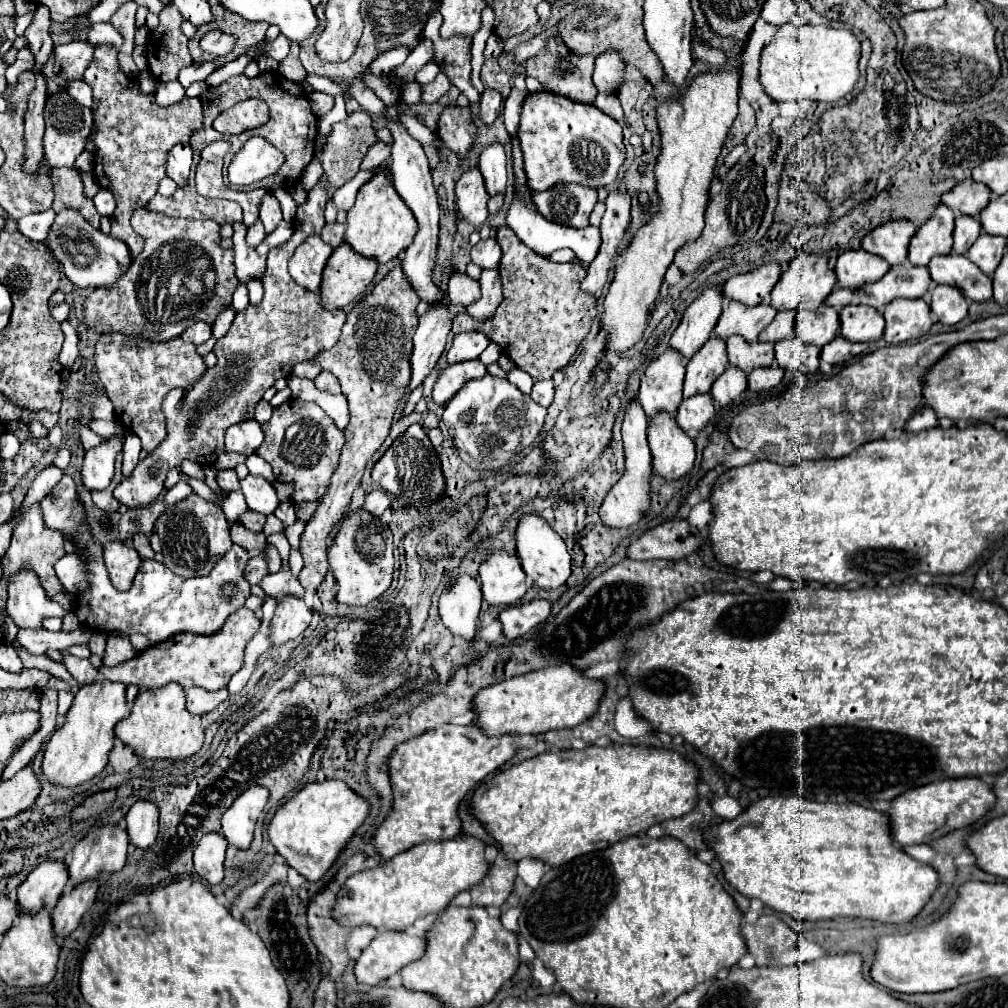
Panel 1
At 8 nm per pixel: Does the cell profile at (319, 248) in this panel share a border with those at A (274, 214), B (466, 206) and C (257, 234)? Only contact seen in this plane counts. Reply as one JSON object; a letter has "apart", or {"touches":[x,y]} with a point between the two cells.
{"A":"apart","B":"apart","C":"apart"}

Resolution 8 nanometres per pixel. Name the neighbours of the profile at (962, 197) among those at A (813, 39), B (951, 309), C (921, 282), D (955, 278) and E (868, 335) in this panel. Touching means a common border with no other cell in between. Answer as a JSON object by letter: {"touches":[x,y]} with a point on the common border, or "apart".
{"A":"apart","B":"apart","C":"apart","D":"apart","E":"apart"}

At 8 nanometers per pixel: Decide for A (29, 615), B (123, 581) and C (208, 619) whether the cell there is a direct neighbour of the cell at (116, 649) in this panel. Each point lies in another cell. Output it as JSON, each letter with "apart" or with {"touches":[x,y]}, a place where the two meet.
{"A":"apart","B":"apart","C":{"touches":[120,633]}}

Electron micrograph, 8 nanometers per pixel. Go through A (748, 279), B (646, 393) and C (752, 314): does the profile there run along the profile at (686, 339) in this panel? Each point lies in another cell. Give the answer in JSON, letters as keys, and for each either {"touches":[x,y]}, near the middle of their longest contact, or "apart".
{"A":{"touches":[722,294]},"B":{"touches":[678,352]},"C":{"touches":[719,318]}}

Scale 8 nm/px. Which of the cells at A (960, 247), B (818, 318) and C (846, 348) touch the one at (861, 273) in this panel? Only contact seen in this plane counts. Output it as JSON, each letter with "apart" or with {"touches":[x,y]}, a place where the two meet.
{"A":"apart","B":"apart","C":"apart"}

